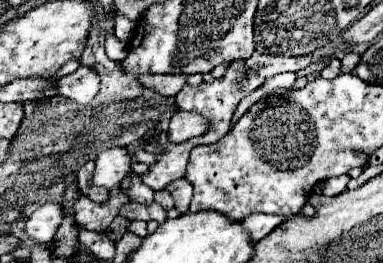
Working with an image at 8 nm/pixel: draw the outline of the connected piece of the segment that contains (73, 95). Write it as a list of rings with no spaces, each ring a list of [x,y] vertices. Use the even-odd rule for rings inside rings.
[[[79,66],[73,74],[59,80],[57,92],[69,100],[87,104],[99,92],[99,74],[91,66]]]

